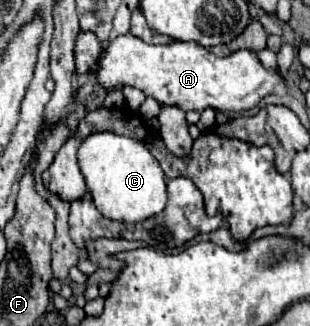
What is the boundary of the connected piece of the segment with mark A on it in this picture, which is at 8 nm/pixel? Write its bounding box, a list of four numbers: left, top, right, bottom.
[92,34,286,112]

